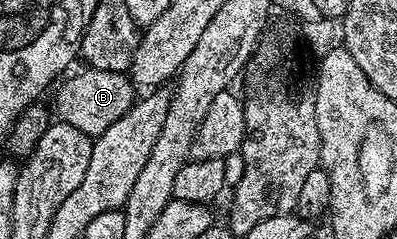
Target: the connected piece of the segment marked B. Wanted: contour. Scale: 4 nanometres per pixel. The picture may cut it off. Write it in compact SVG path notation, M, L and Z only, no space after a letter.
M84 67L82 71L76 76L68 75L54 89L55 112L62 123L77 126L77 130L94 138L100 136L109 126L113 126L117 118L125 115L137 99L137 89L132 84L130 75L121 72L106 72L89 67Z

